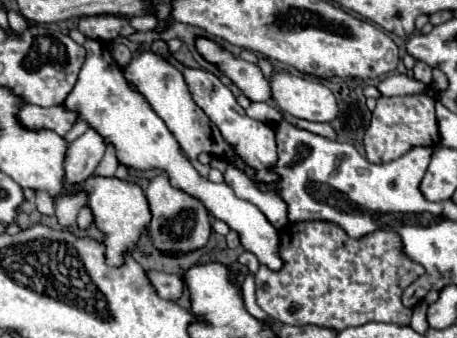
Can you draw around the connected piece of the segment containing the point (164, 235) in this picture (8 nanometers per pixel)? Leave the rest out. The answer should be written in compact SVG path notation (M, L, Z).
M166 174L152 178L152 182L146 190L146 196L150 202L150 210L152 210L152 222L150 222L148 236L156 248L164 250L166 254L172 254L172 252L196 250L208 242L210 214L208 214L206 206L198 198L186 194L184 190L174 188Z

